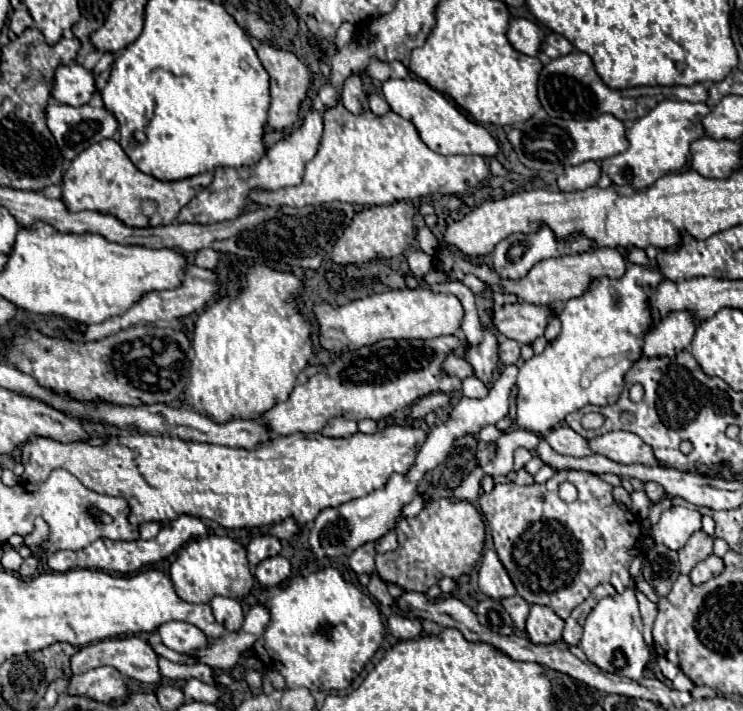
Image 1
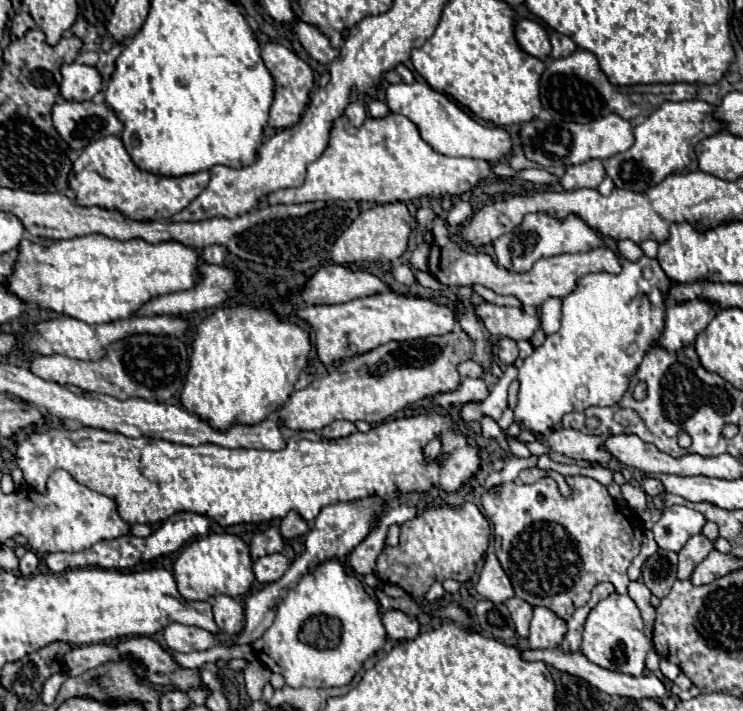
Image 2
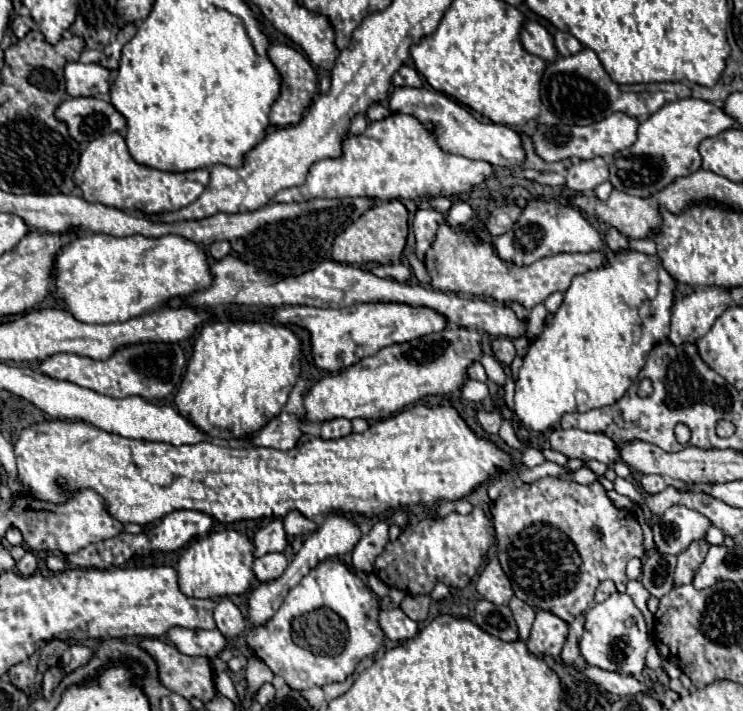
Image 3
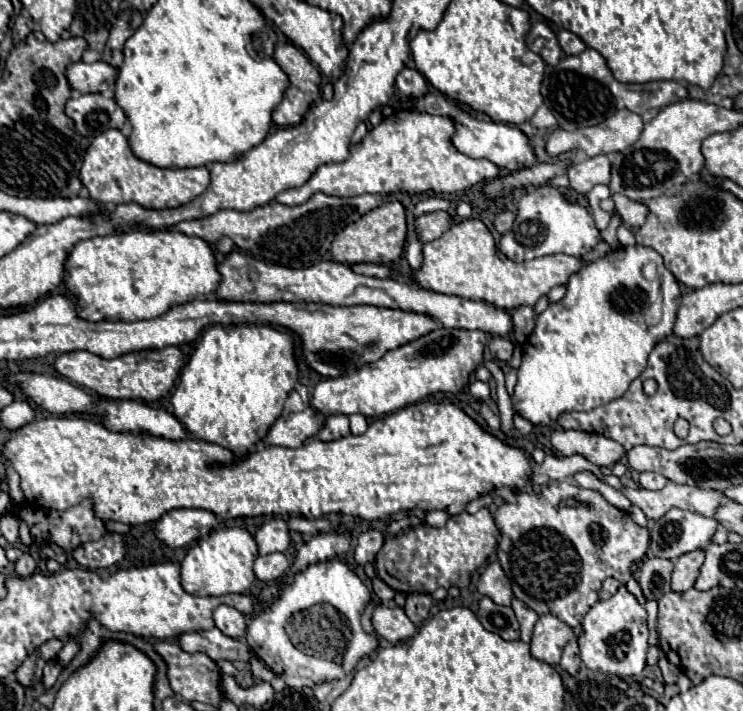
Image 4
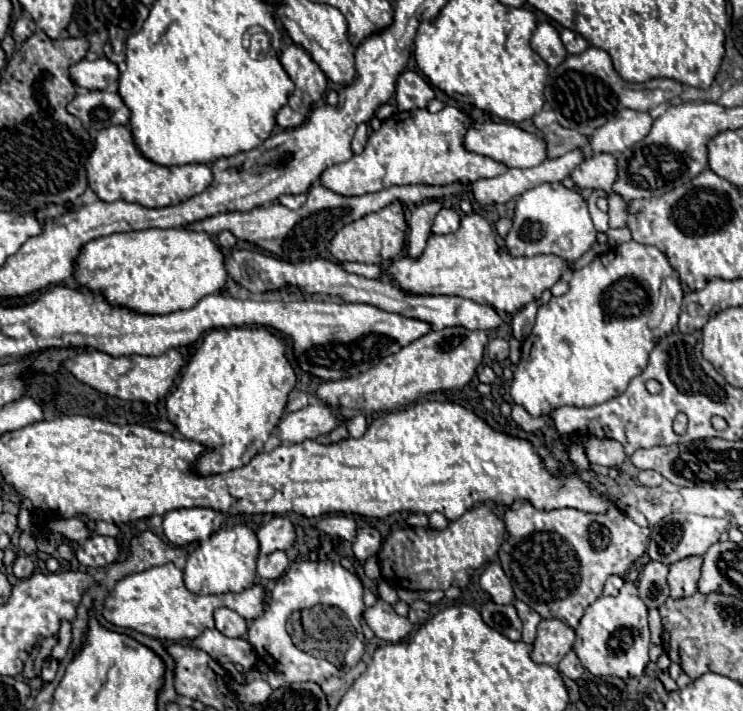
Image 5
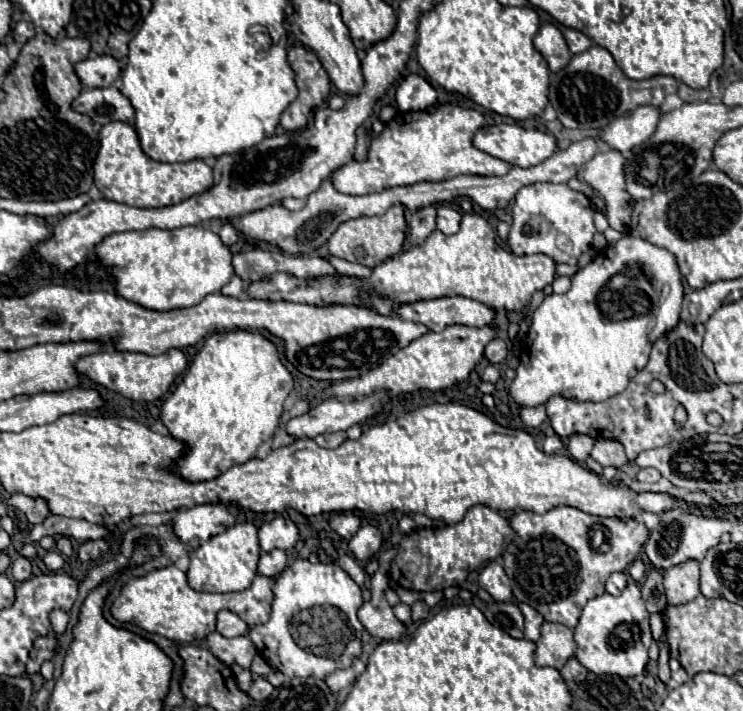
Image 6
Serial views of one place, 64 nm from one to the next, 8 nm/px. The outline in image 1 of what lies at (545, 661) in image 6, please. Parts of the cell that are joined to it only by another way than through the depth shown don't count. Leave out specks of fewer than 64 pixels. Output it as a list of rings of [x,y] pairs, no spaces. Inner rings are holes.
[[[534,604],[526,622],[526,634],[532,644],[554,644],[562,640],[564,620],[548,606]]]

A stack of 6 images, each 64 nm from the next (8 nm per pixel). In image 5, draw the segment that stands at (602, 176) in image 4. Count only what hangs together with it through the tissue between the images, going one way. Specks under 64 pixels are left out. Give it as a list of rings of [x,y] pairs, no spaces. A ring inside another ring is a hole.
[[[592,154],[572,172],[572,180],[578,188],[604,190],[610,202],[616,202],[618,196],[612,192],[612,184],[616,182],[616,158],[612,154]]]

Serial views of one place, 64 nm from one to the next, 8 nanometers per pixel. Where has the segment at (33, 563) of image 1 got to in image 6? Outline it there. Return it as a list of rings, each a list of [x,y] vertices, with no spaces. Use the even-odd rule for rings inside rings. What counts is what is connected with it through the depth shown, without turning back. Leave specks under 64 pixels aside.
[[[18,556],[16,562],[12,564],[12,576],[18,580],[18,582],[24,582],[32,576],[32,562],[24,556]]]

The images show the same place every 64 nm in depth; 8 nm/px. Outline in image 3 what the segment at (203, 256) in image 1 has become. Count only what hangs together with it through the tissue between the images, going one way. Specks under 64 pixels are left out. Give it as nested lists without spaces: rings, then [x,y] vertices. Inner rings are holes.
[[[222,240],[222,242],[214,242],[208,250],[210,250],[210,256],[216,258],[216,260],[222,260],[224,256],[228,256],[228,254],[232,252],[232,248],[230,248],[230,244],[228,244],[226,240]]]

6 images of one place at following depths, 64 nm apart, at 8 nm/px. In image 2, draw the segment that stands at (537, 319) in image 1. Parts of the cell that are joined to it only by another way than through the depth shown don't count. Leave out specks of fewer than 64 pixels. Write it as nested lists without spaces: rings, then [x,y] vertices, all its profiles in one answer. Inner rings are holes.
[[[476,302],[474,314],[486,326],[486,330],[494,336],[508,336],[512,340],[530,340],[534,330],[540,326],[536,316],[526,314],[520,308],[496,306],[490,302]]]

